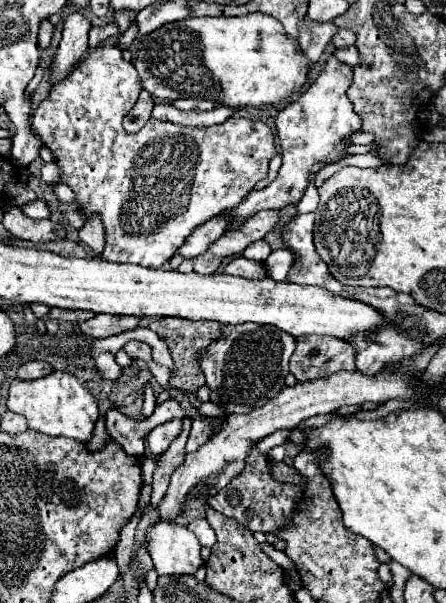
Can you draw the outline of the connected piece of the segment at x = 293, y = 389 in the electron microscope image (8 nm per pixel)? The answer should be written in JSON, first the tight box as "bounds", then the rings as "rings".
{"bounds":[157,372,417,522],"rings":[[[337,372],[325,380],[301,382],[301,384],[283,388],[265,406],[249,414],[231,414],[225,420],[225,428],[221,432],[209,438],[209,442],[203,444],[193,454],[187,454],[183,464],[175,468],[171,482],[169,482],[169,490],[157,506],[159,510],[157,522],[173,522],[185,510],[199,510],[207,506],[207,500],[215,496],[229,482],[229,478],[241,472],[241,466],[245,464],[245,454],[249,454],[249,446],[253,446],[253,442],[259,442],[261,438],[273,434],[275,430],[295,428],[301,420],[309,416],[335,412],[339,406],[345,406],[345,404],[363,404],[363,402],[383,404],[393,398],[413,396],[415,380],[417,376],[399,376],[399,374],[389,374],[389,372],[379,372],[375,376],[365,376],[361,372]]]}

